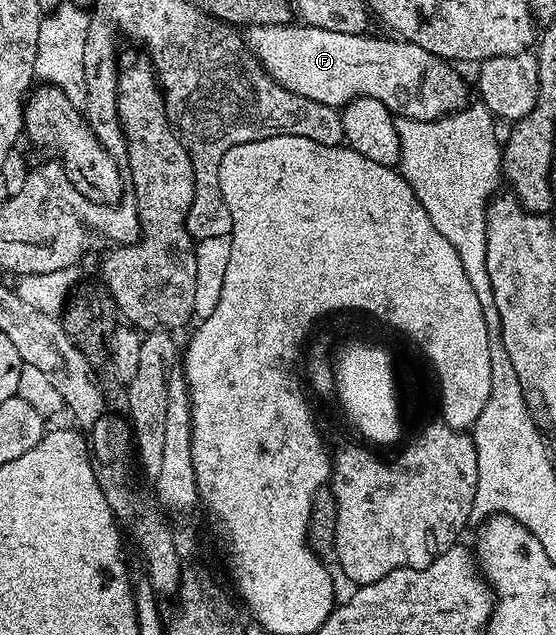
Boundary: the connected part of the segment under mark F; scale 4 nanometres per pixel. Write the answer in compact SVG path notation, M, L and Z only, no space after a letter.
M305 25L247 26L244 47L255 55L257 66L275 73L279 86L341 109L353 99L372 97L403 119L442 119L467 106L472 91L466 88L453 62L407 43L401 37L377 39L371 33L332 33L332 29Z

